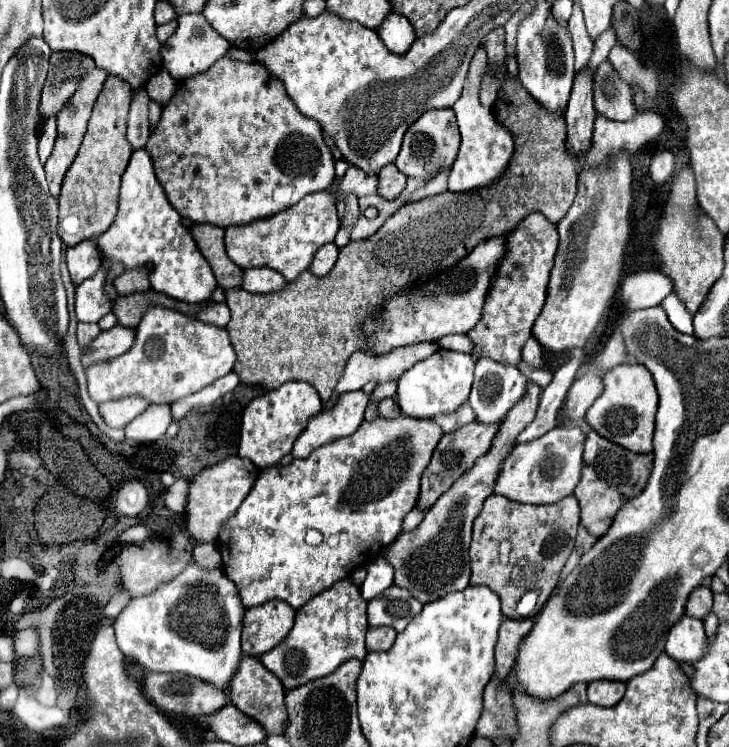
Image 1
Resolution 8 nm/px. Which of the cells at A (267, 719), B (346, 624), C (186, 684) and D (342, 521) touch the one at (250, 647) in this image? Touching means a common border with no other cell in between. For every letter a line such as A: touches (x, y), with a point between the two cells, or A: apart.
A: touches (251, 655)
B: touches (283, 638)
C: apart
D: touches (274, 599)

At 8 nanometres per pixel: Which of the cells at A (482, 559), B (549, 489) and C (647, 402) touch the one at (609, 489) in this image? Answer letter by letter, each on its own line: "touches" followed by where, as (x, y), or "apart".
A: touches (579, 508)
B: touches (582, 463)
C: touches (618, 443)

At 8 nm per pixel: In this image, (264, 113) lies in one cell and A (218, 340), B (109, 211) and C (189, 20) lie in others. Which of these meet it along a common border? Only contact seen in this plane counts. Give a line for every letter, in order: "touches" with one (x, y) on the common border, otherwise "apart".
A: apart
B: touches (126, 121)
C: touches (204, 71)

